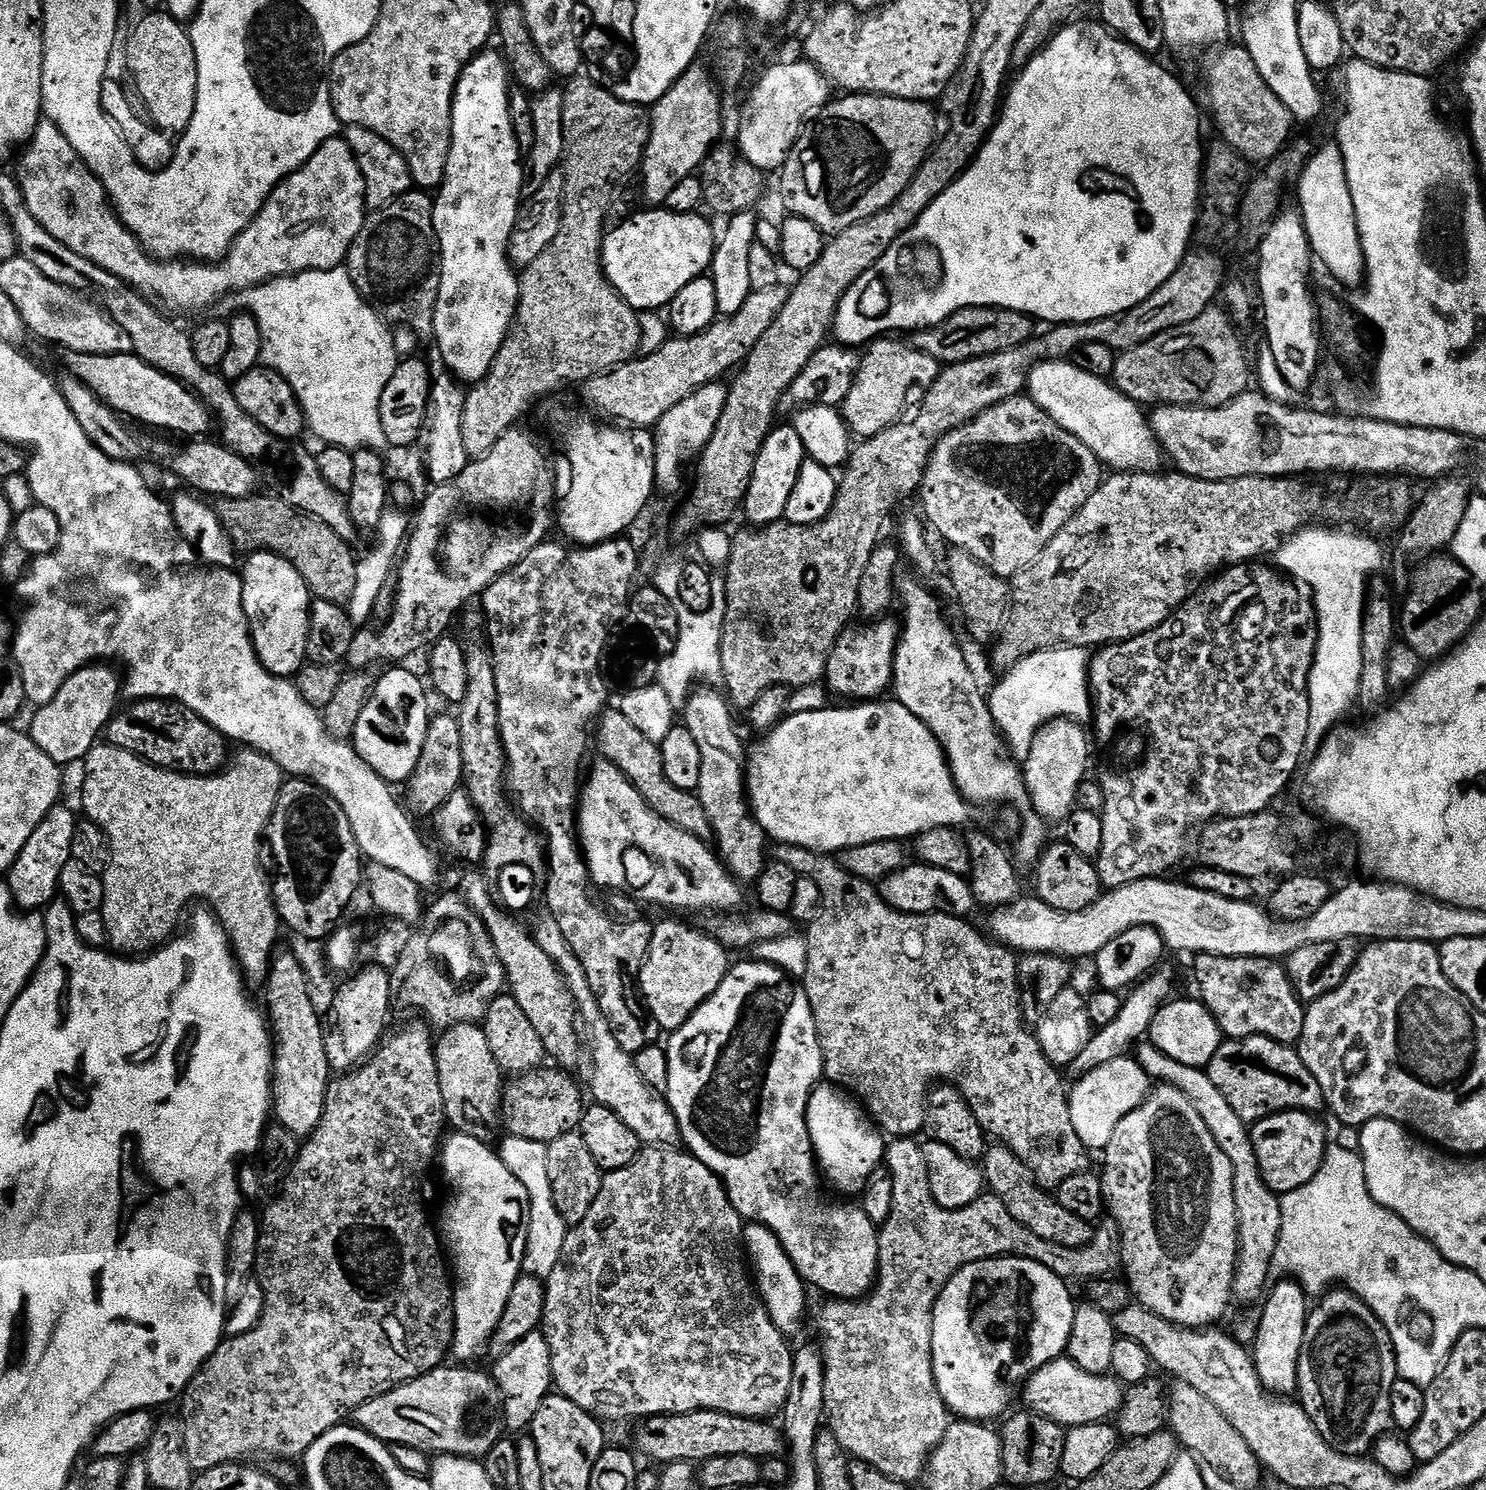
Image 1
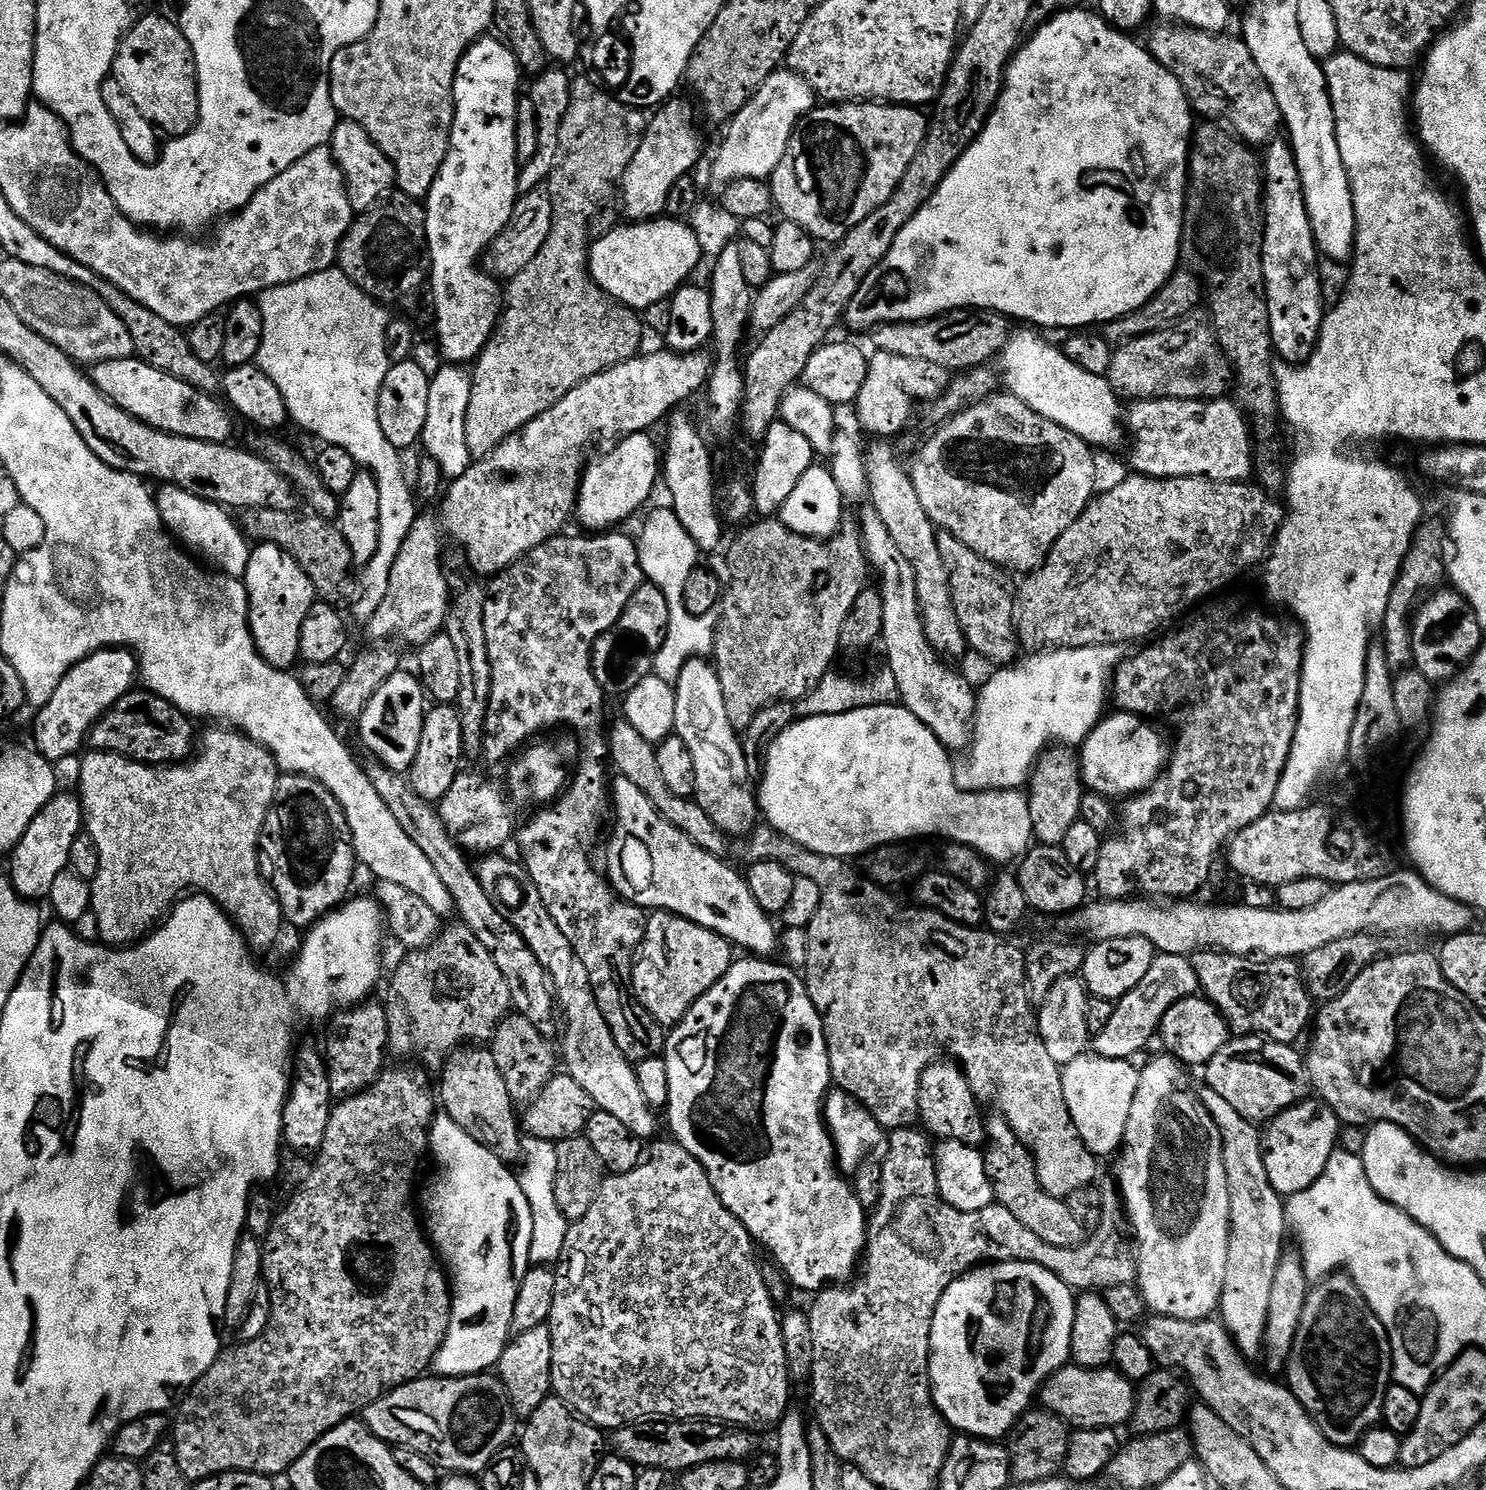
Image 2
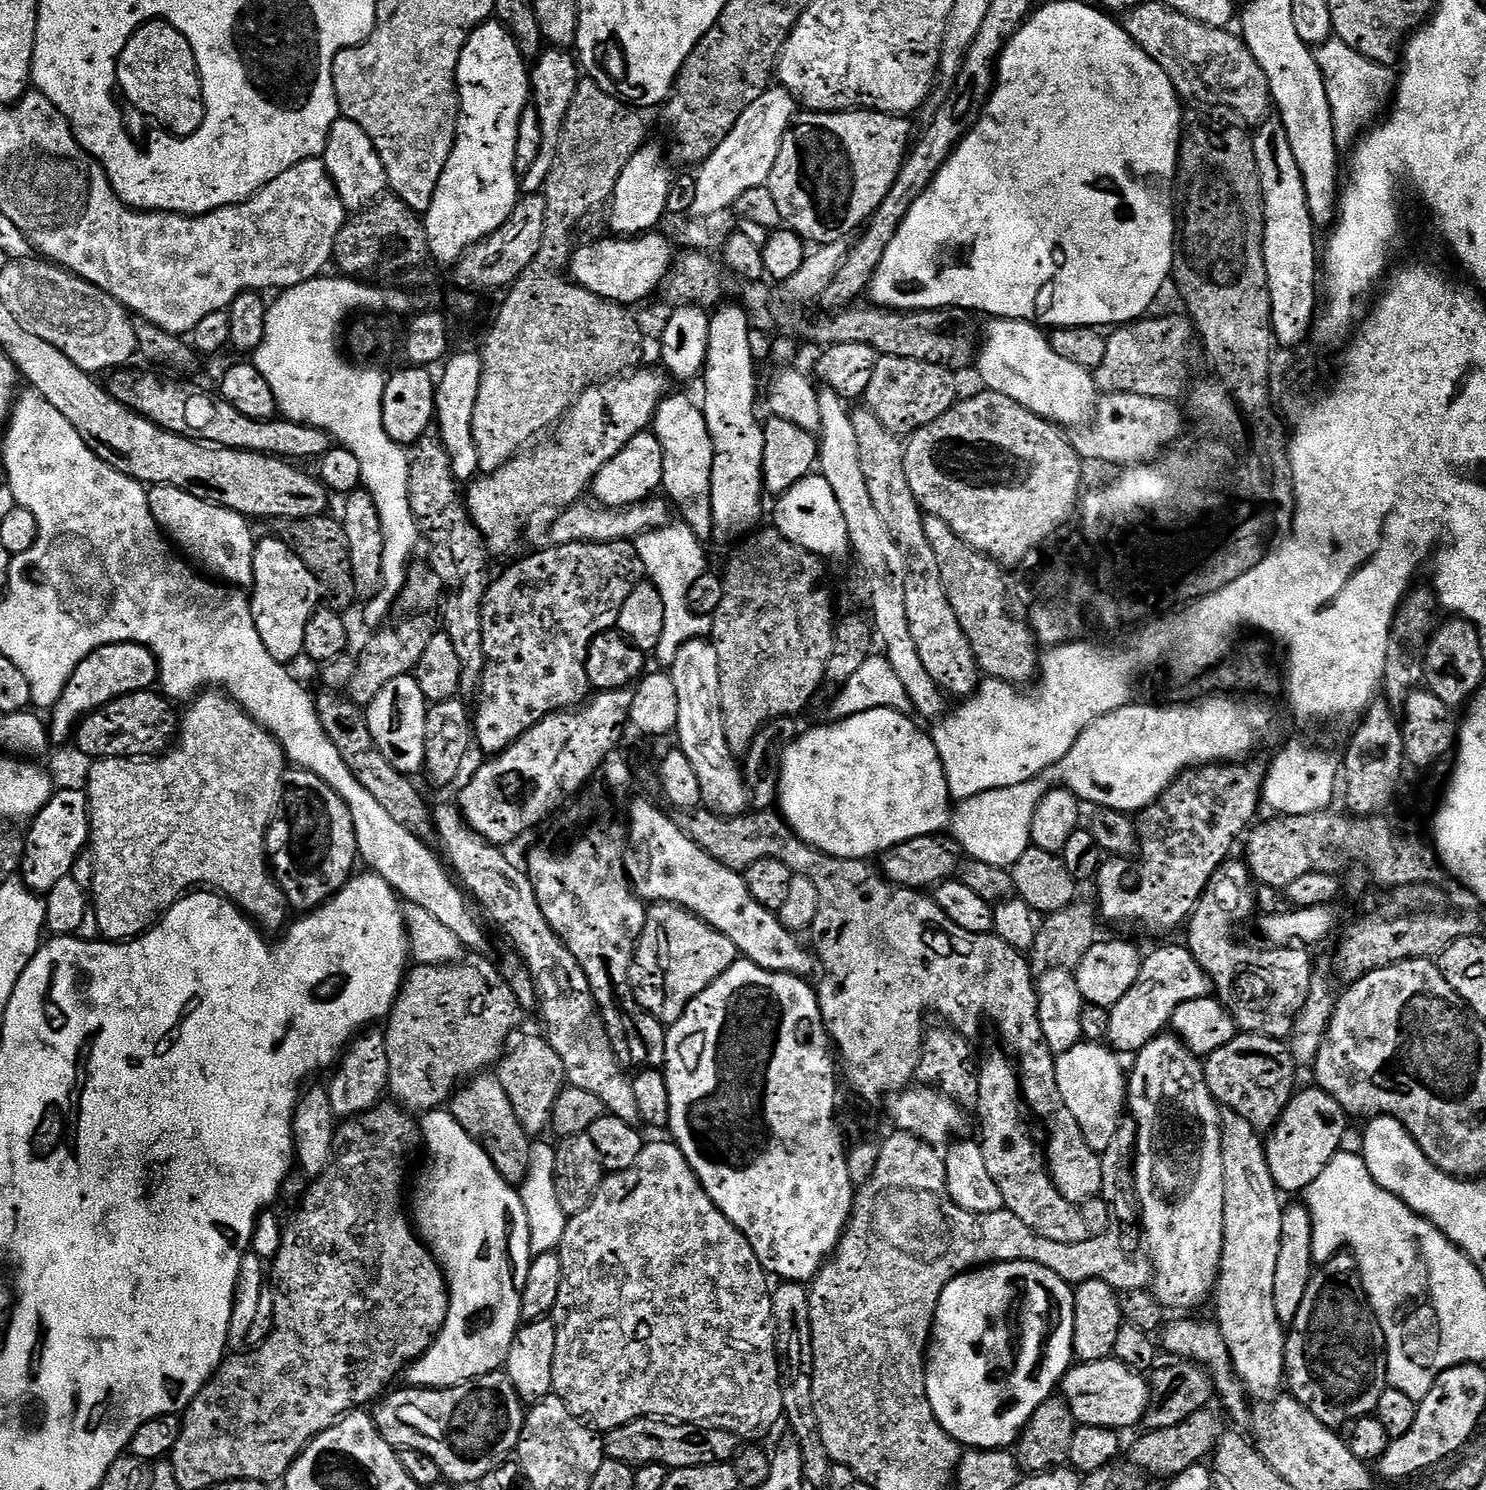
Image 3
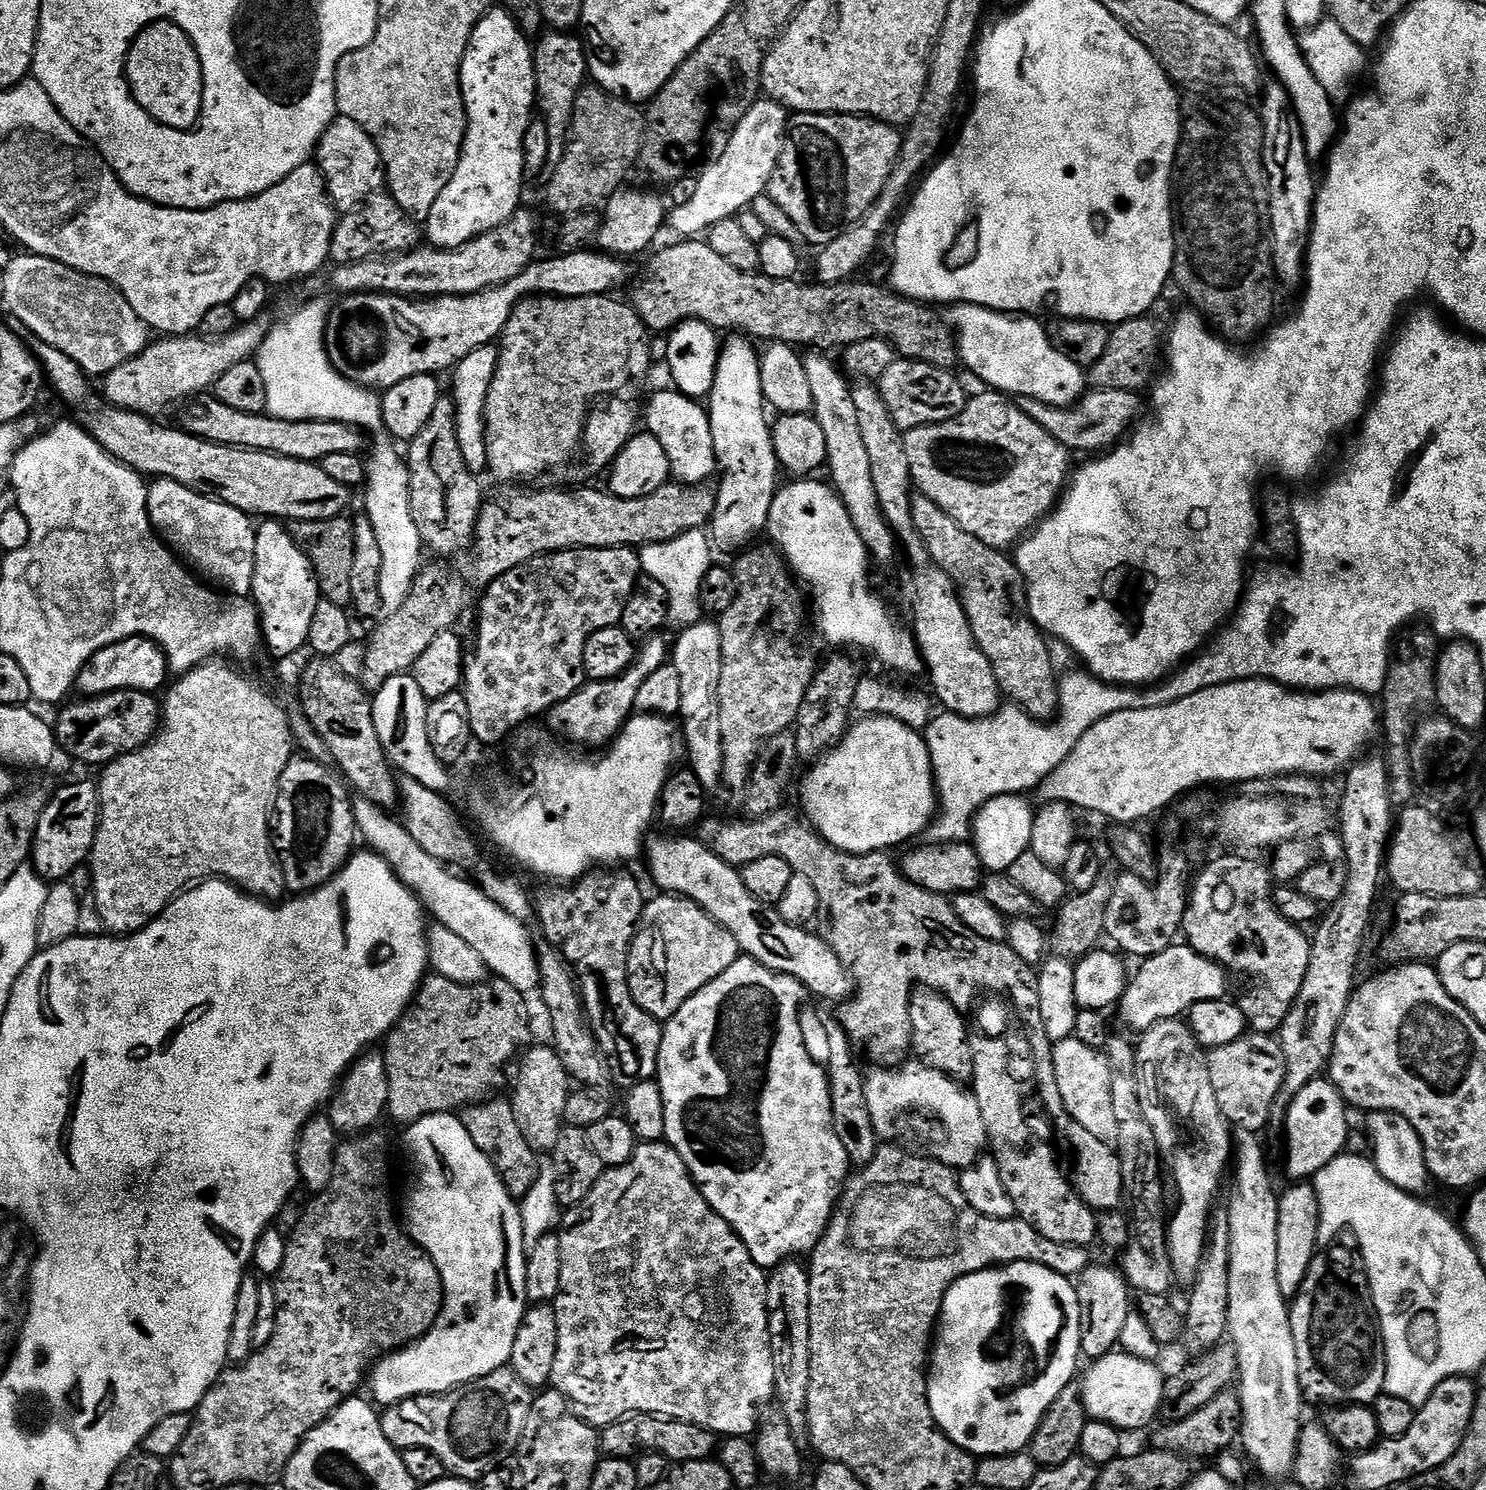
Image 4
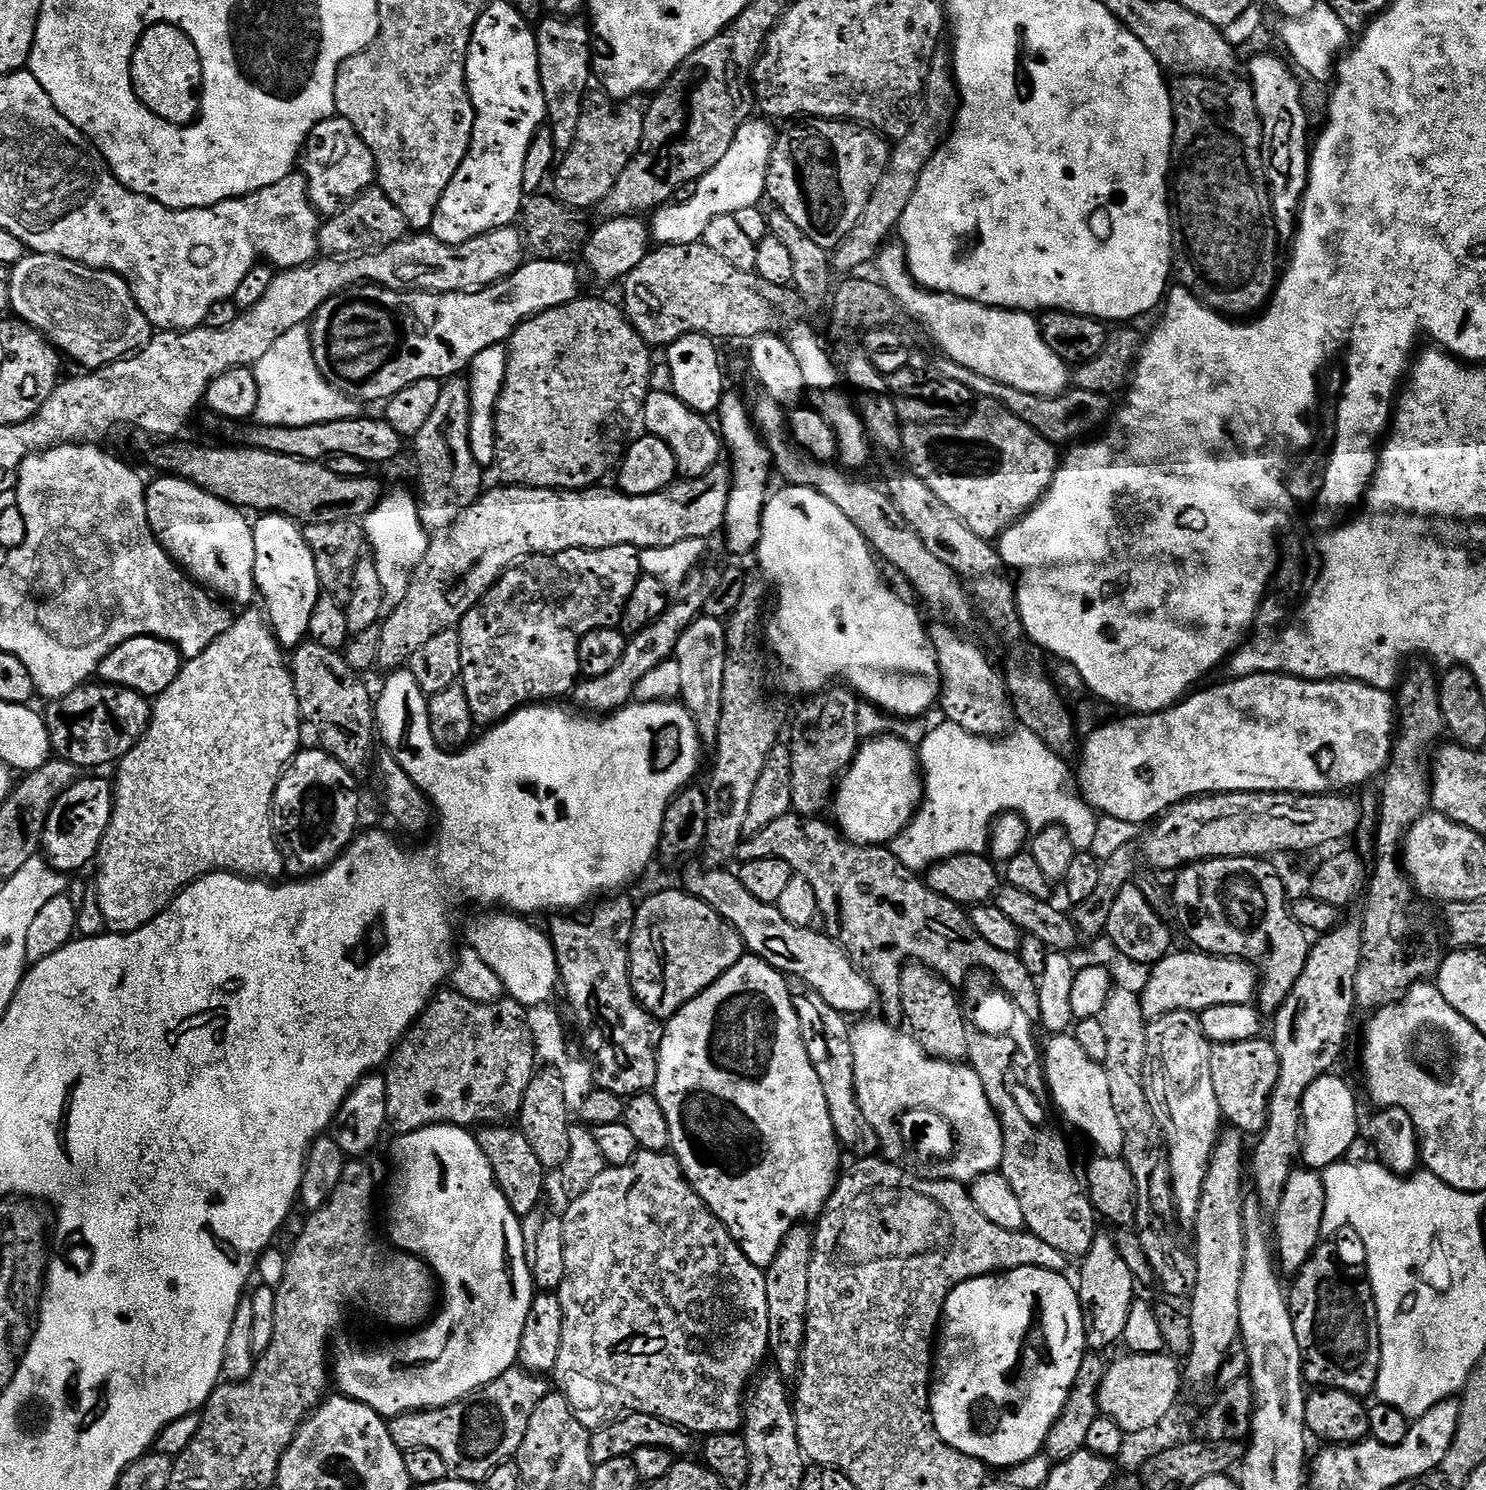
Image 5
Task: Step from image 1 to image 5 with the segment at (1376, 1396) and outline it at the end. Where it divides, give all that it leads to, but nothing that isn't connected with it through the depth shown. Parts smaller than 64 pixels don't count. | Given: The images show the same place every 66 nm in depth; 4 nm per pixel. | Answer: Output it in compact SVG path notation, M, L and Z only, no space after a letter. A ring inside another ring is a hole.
M1344 1230L1331 1238L1325 1239L1317 1246L1310 1259L1302 1266L1302 1270L1295 1273L1293 1280L1296 1281L1292 1284L1292 1292L1290 1288L1290 1307L1292 1310L1292 1321L1294 1322L1293 1332L1297 1336L1298 1346L1301 1348L1303 1356L1304 1380L1316 1388L1337 1388L1343 1392L1348 1392L1351 1396L1367 1397L1367 1392L1369 1395L1376 1387L1376 1375L1380 1369L1380 1327L1376 1317L1376 1299L1372 1296L1372 1284L1368 1281L1366 1275L1366 1250L1361 1245L1359 1234Z

